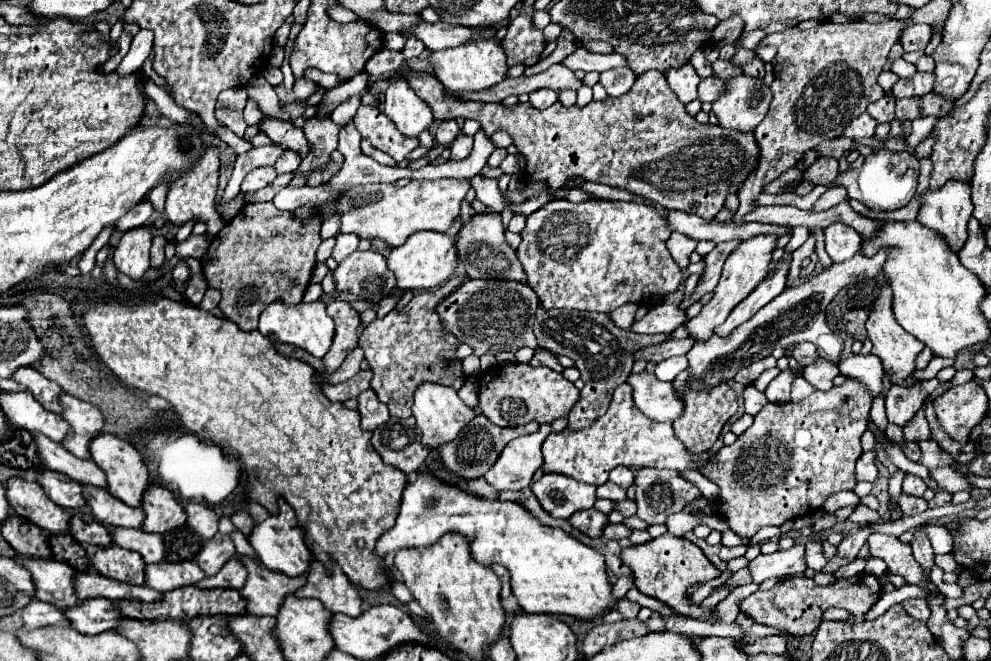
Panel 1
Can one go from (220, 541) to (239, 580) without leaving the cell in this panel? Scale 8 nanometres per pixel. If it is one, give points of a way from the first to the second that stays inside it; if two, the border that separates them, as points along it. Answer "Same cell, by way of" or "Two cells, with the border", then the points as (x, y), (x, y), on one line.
Two cells, with the border (206, 577), (216, 576), (221, 571), (221, 568), (223, 568), (223, 566), (231, 558), (233, 558), (233, 556), (236, 555)

